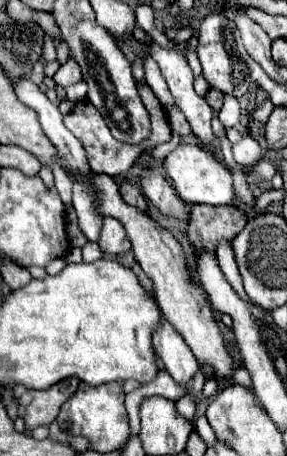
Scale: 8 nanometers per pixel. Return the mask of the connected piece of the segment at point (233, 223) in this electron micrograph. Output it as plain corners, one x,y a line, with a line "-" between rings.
194,206
190,224
182,230
194,252
216,252
220,240
232,244
236,234
246,226
248,218
236,206

